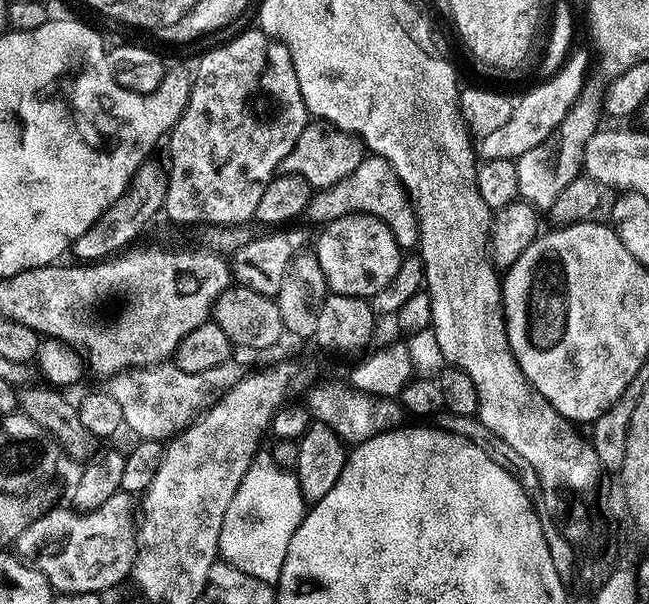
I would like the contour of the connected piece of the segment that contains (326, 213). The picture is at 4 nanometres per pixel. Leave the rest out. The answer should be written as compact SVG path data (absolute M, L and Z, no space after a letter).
M365 155L364 161L353 172L346 174L346 178L329 188L319 189L308 204L306 216L316 226L323 226L355 212L365 212L386 222L401 249L415 249L420 243L420 225L416 222L416 209L409 199L408 190L390 162L380 156Z

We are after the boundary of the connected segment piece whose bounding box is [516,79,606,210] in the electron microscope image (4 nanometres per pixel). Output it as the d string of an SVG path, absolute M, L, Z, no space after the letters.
M589 79L585 83L574 106L570 106L566 118L562 118L562 122L555 132L548 135L546 142L534 146L534 150L526 150L526 154L516 159L519 199L533 204L537 210L547 210L554 206L554 198L558 198L558 194L562 194L562 190L566 190L566 186L570 186L570 182L574 182L574 178L581 175L586 142L590 142L592 135L601 127L600 114L602 116L606 92L602 86L600 89L601 81L596 80Z

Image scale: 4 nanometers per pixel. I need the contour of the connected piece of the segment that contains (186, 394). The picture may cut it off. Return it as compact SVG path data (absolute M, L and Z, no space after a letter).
M229 360L226 363L220 363L209 370L199 371L193 374L190 371L182 370L173 361L161 361L154 365L139 365L129 369L122 369L113 373L109 377L109 384L106 384L106 391L118 403L122 409L123 425L130 428L139 439L167 441L177 433L184 431L198 420L206 412L213 408L216 403L229 391L237 385L247 375L248 370L242 365Z

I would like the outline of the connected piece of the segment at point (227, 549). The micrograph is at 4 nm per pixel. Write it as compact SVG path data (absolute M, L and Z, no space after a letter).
M258 454L246 470L226 518L222 518L219 559L262 582L275 585L282 574L282 562L286 562L286 550L294 530L302 522L306 501L293 473L282 470L271 455Z

